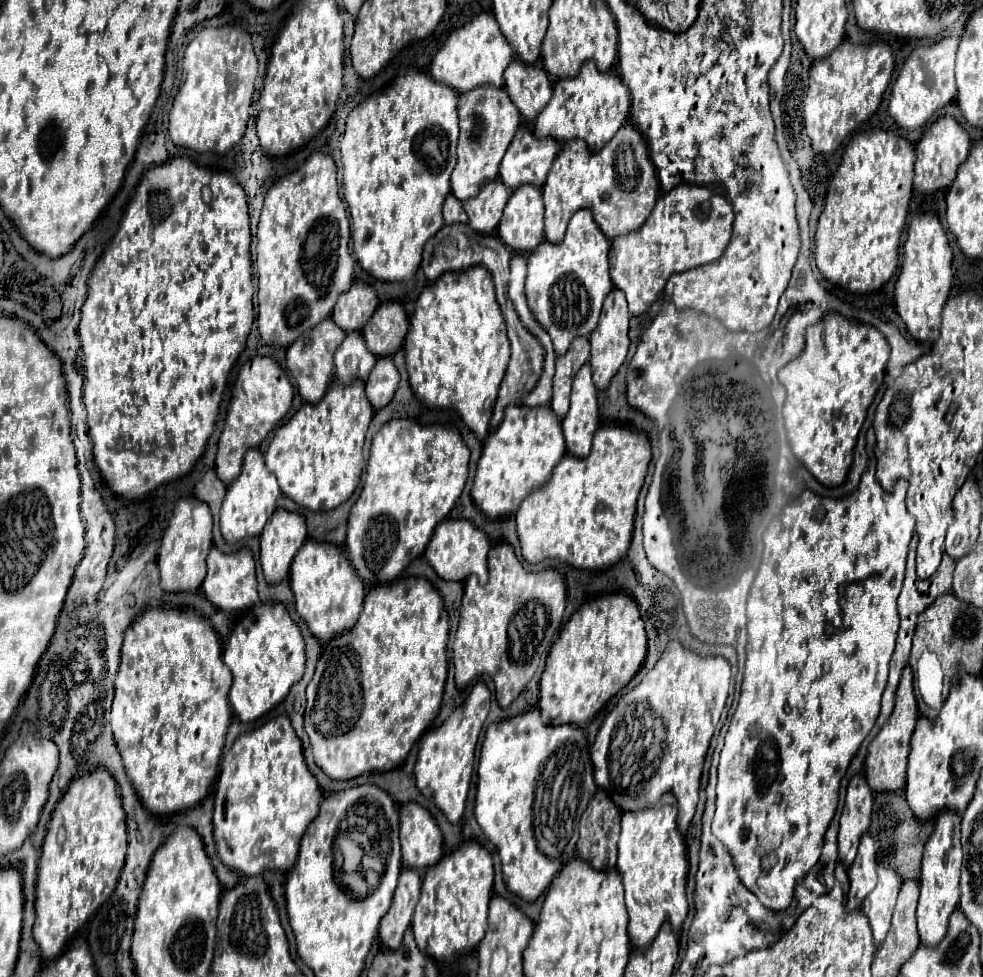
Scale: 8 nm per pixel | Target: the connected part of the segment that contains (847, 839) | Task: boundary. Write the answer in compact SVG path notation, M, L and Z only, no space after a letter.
M860 774L852 776L846 788L846 802L844 802L844 810L840 818L840 834L838 834L838 854L846 866L850 866L856 856L860 836L868 832L872 802L874 796L866 778Z

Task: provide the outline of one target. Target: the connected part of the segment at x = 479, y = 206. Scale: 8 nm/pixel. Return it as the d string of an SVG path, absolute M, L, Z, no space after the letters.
M500 180L486 182L486 186L482 186L482 190L478 190L474 198L462 202L462 208L470 220L468 224L476 232L492 234L500 222L506 200L508 200L508 190L506 186L502 186Z

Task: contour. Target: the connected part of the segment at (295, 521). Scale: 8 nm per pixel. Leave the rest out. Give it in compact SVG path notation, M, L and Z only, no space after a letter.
M278 508L278 514L266 522L266 530L260 534L260 564L266 582L280 582L288 576L292 558L306 538L304 516Z

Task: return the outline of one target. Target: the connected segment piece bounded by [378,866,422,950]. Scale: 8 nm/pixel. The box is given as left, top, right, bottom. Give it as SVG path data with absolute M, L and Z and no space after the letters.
M404 866L394 892L394 902L390 904L390 910L386 912L386 916L382 916L382 922L380 922L378 932L384 946L392 950L400 946L402 936L410 926L414 906L420 898L420 884L422 884L420 874L416 870L406 870Z

